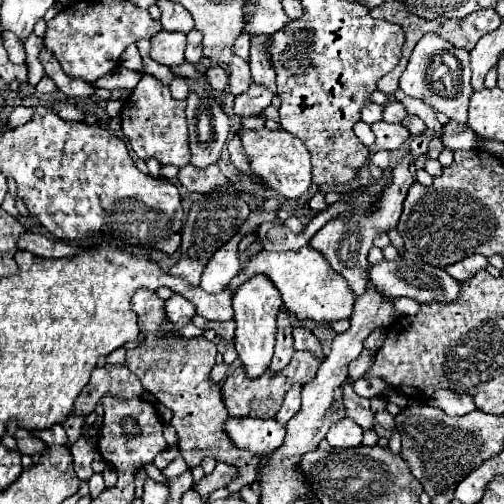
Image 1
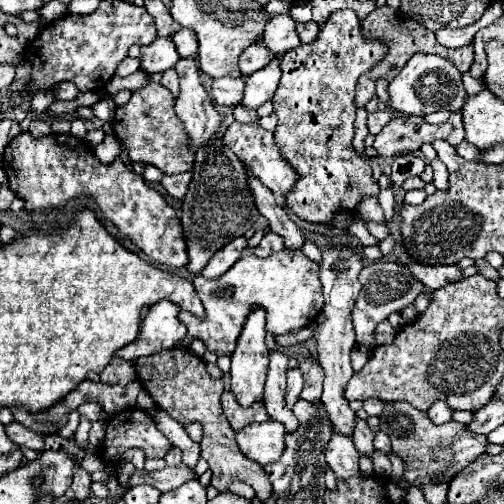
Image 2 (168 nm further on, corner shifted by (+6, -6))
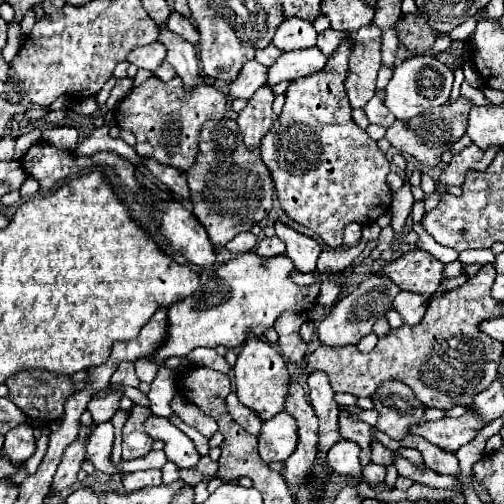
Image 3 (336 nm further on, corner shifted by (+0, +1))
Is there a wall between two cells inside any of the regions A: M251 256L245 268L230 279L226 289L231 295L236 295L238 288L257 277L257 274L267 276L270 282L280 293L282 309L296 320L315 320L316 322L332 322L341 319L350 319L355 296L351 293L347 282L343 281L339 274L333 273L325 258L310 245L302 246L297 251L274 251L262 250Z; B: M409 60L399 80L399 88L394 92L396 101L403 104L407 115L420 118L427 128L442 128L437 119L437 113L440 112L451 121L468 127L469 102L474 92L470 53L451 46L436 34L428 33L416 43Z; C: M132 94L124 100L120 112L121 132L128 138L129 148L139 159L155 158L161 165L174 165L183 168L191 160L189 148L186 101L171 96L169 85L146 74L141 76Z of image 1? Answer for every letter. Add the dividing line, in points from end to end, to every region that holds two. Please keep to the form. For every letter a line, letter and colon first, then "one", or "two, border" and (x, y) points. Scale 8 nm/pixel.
A: one
B: two, border (399, 89), (412, 97), (419, 98), (428, 103), (437, 112)
C: one

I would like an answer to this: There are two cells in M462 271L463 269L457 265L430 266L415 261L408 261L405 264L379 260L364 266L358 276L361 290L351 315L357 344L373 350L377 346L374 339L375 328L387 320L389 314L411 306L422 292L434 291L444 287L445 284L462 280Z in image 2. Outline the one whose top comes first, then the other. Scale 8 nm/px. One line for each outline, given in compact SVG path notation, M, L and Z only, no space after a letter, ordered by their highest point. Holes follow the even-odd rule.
M377 261L370 263L362 268L358 279L361 284L361 290L357 296L356 305L352 309L353 331L357 344L373 350L376 344L374 339L375 328L387 320L392 312L402 311L412 305L412 303L422 294L428 291L425 286L409 272L405 263Z
M408 261L406 263L409 272L419 280L425 289L434 291L442 288L445 284L456 283L462 280L463 269L457 265L424 265L415 261Z

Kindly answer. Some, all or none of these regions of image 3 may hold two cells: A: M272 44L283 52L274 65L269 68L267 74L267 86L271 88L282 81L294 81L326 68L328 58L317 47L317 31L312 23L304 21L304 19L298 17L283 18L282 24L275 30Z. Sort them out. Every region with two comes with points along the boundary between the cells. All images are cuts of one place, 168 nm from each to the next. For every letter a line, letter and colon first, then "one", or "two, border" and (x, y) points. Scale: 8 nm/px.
A: two, border (316, 46), (299, 49), (283, 52)

